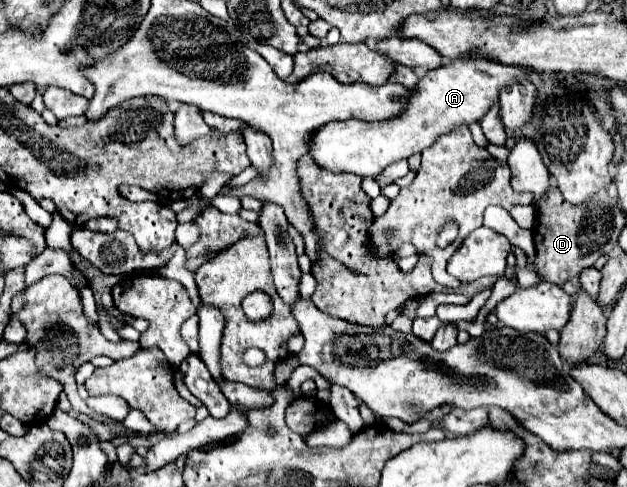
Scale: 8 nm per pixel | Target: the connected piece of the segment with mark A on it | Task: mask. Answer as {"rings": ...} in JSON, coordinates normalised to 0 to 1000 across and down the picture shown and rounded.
{"rings":[[[761,113],[748,121],[726,121],[700,142],[687,142],[678,158],[671,158],[649,199],[649,220],[636,236],[595,253],[573,244],[522,253],[522,261],[512,261],[512,269],[506,269],[496,298],[496,318],[512,343],[522,343],[528,351],[544,347],[576,363],[601,363],[627,331],[656,322],[659,314],[684,302],[707,269],[719,269],[735,253],[748,257],[754,248],[764,248],[793,207],[796,183],[802,175],[834,162],[847,166],[844,146],[834,146],[831,138],[825,142],[796,133]]]}

